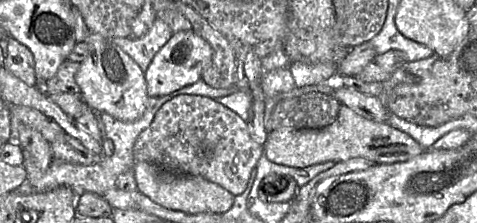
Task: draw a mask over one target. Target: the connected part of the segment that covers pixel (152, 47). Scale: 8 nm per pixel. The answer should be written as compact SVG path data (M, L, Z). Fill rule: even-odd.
M161 18L140 38L113 38L112 41L128 54L145 73L157 52L171 39L173 32Z

